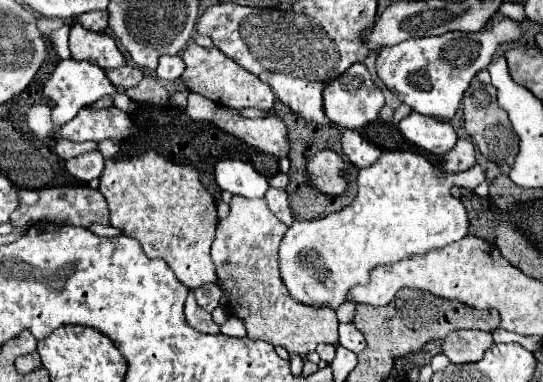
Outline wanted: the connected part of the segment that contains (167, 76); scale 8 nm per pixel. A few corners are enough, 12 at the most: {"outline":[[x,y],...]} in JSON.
{"outline":[[161,56],[155,74],[169,82],[185,70],[181,56]]}

